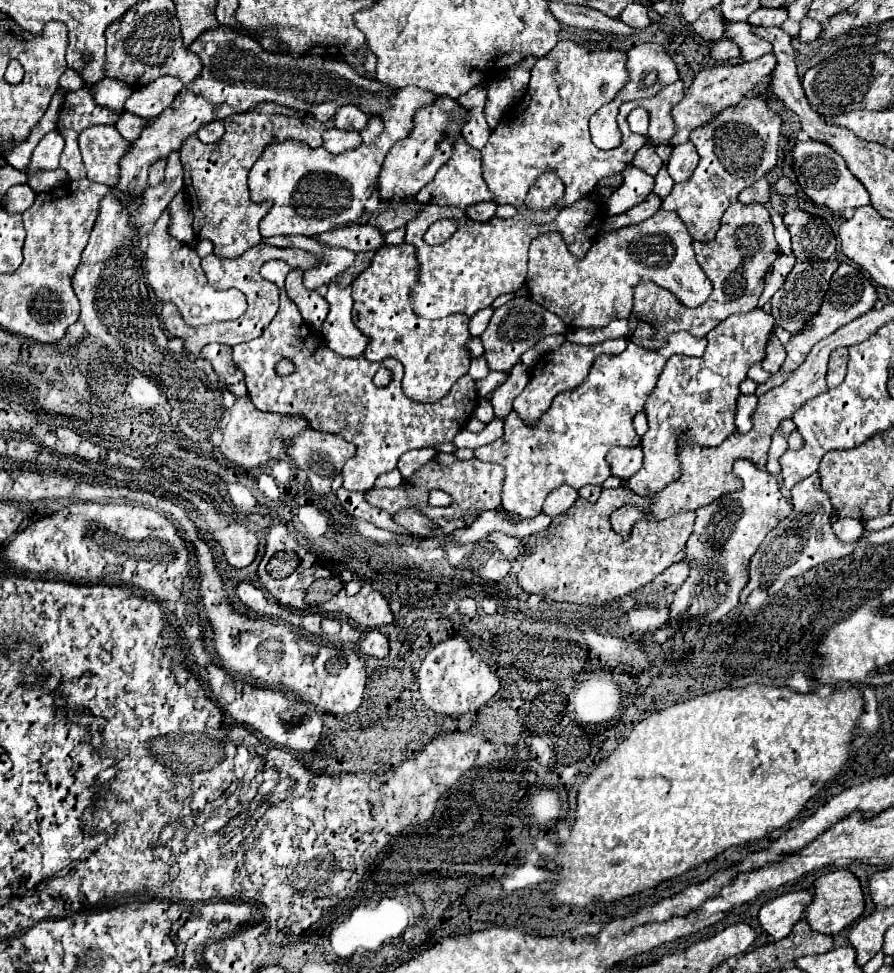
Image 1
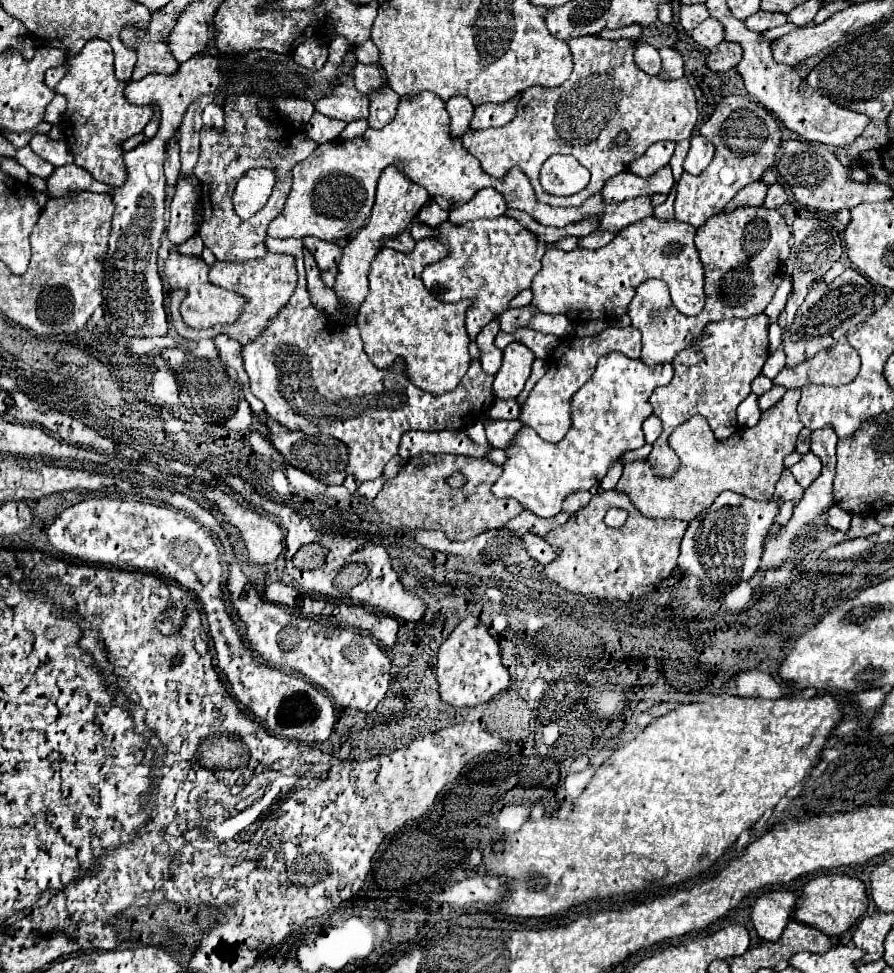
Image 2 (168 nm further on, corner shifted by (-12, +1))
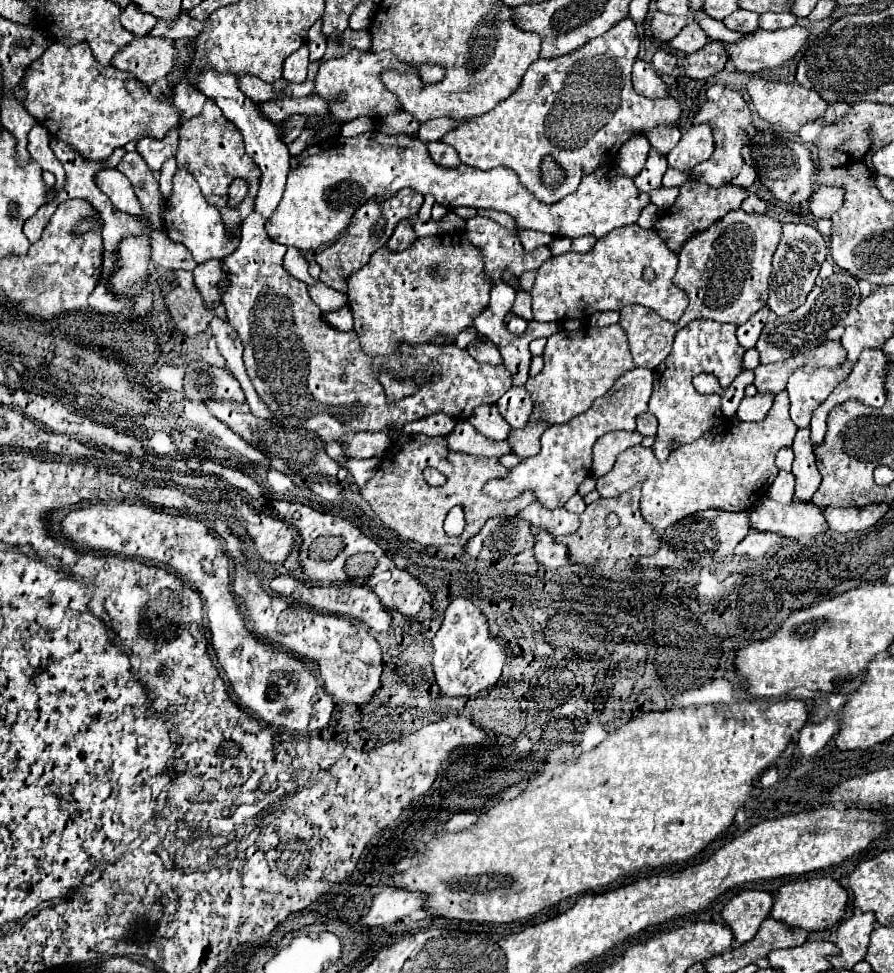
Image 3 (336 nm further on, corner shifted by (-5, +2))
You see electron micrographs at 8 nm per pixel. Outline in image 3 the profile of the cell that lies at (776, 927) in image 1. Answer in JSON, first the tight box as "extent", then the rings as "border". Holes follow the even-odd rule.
{"extent":[721,890,773,942],"border":[[[743,890],[741,894],[733,896],[731,902],[723,908],[721,916],[733,930],[735,940],[749,942],[755,938],[761,922],[769,918],[773,908],[773,896],[761,890]]]}

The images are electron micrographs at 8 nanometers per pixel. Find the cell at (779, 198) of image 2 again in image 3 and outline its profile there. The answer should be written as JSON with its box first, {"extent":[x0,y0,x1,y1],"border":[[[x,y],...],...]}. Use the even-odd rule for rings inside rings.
{"extent":[741,192,767,214],"border":[[[751,192],[745,200],[743,200],[743,204],[741,204],[741,208],[745,210],[745,212],[755,212],[755,214],[765,214],[765,210],[767,210],[767,202],[765,200],[761,200],[755,192]]]}

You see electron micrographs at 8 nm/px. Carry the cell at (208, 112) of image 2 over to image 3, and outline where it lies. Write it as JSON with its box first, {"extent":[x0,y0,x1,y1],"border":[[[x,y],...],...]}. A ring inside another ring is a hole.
{"extent":[173,84,205,124],"border":[[[177,84],[173,86],[173,104],[177,106],[177,110],[181,110],[181,124],[197,114],[201,114],[203,110],[203,104],[205,104],[205,94],[201,94],[199,90],[193,90],[193,88],[187,88],[187,86],[179,86]]]}

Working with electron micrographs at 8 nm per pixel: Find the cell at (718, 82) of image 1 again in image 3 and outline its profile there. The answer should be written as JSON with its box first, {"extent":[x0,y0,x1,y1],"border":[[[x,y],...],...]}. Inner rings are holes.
{"extent":[727,26,809,73],"border":[[[791,26],[775,32],[755,30],[755,34],[747,36],[745,40],[737,44],[727,44],[727,52],[738,72],[754,73],[777,68],[795,58],[807,38],[809,30],[803,26]]]}

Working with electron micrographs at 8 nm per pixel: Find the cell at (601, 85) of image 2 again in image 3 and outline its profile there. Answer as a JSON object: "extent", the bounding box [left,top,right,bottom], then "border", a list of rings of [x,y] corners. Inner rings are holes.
{"extent":[443,18,681,204],"border":[[[625,18],[603,36],[597,36],[585,46],[577,48],[573,54],[565,54],[561,58],[551,58],[551,60],[539,58],[537,62],[529,66],[517,92],[513,92],[505,102],[499,102],[491,112],[477,116],[471,122],[463,122],[459,128],[447,132],[443,136],[443,142],[457,150],[463,164],[481,168],[481,170],[507,166],[517,172],[517,176],[521,178],[521,184],[529,192],[533,192],[537,200],[545,204],[559,202],[561,198],[577,190],[585,174],[591,174],[601,164],[607,164],[609,158],[615,156],[615,152],[633,136],[645,134],[657,126],[675,128],[679,124],[681,104],[673,96],[645,98],[633,90],[631,66],[637,58],[639,46],[641,46],[641,38],[637,34],[635,22],[631,18]],[[547,154],[551,154],[569,174],[565,184],[557,190],[541,186],[541,180],[539,180],[539,164],[541,164],[541,158]]]}

